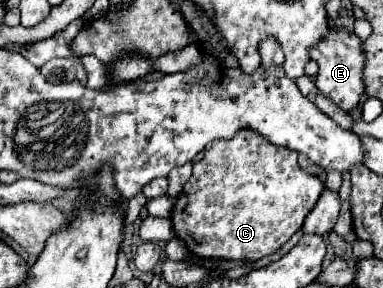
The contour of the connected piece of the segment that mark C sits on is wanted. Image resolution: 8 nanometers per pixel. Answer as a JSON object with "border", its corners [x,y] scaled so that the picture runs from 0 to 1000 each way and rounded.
{"border":[[[632,451],[606,486],[548,493],[533,549],[507,569],[501,611],[449,722],[454,813],[522,896],[668,910],[715,882],[789,792],[841,660],[836,618],[783,583],[768,521],[710,507]]]}

